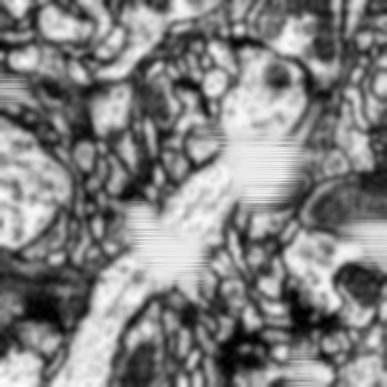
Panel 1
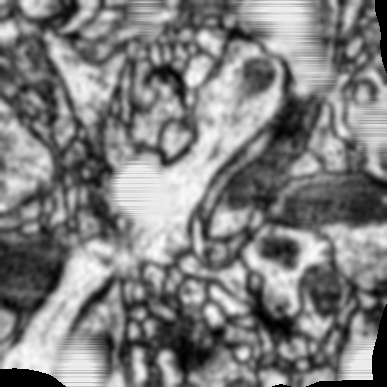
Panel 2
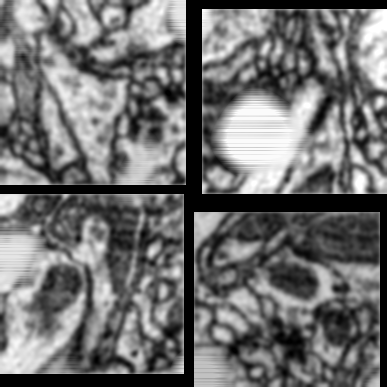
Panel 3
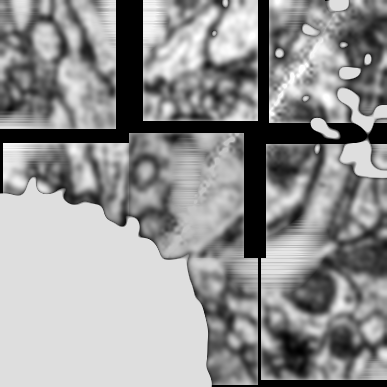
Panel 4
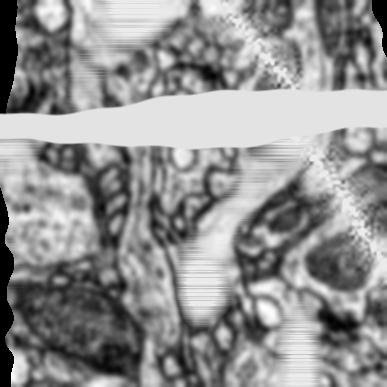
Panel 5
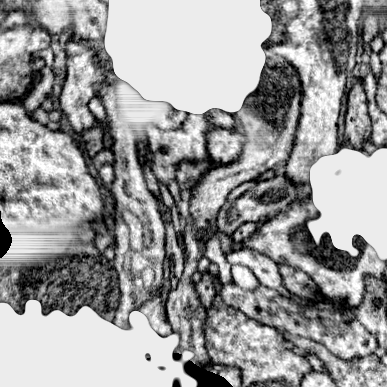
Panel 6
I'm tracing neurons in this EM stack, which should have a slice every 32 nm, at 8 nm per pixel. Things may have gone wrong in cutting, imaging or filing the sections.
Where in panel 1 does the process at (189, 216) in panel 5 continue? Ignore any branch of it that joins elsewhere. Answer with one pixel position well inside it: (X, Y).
(177, 166)

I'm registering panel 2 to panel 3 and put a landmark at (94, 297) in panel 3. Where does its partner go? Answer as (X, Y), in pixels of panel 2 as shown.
(289, 91)

